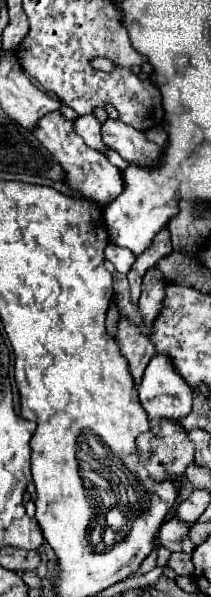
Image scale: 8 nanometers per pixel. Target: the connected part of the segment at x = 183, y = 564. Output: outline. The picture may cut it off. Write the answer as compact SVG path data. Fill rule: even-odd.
M171 553L167 565L169 565L177 575L191 575L191 573L193 573L191 555L187 555L187 553Z

